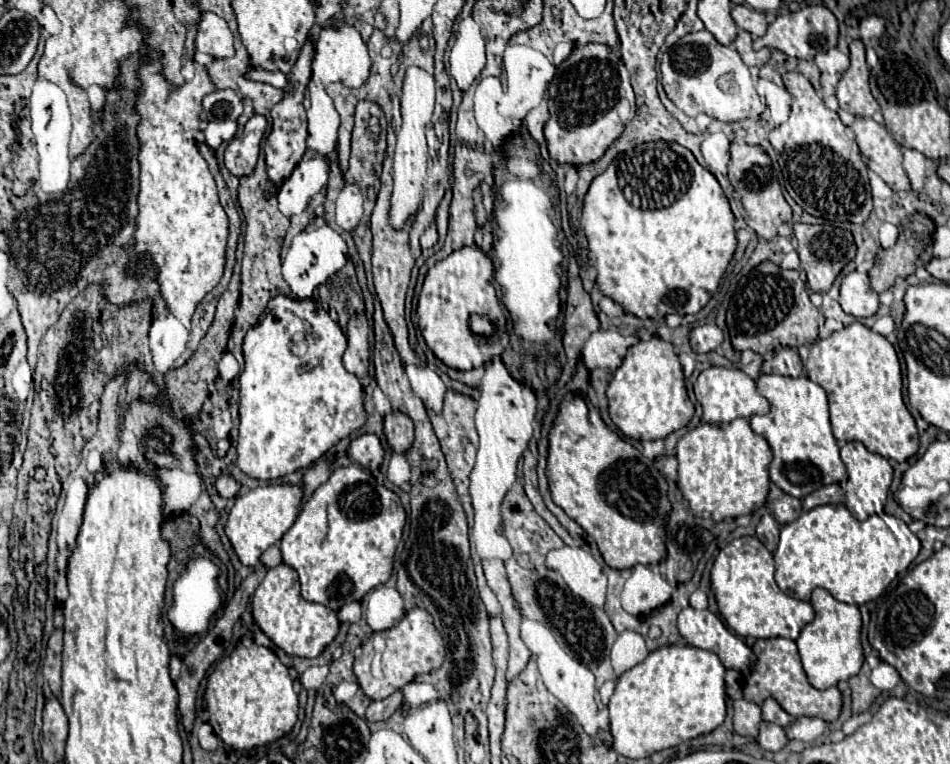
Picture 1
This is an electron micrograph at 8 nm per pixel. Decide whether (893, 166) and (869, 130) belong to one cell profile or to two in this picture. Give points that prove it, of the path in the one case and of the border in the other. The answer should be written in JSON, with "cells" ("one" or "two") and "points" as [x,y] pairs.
{"cells":"one","points":[[886,160]]}

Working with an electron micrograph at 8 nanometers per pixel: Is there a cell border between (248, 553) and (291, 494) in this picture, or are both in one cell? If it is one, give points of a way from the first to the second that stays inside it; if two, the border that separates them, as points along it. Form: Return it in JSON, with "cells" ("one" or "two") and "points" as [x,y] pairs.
{"cells":"one","points":[[252,524]]}

